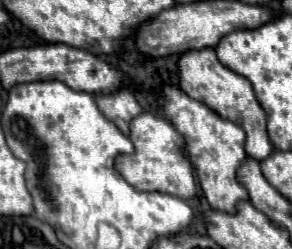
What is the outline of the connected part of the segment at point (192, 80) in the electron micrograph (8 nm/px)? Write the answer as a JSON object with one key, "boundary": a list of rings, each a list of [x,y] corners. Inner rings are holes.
{"boundary":[[[206,47],[206,49],[200,49],[200,51],[186,51],[178,59],[178,77],[180,77],[182,91],[186,91],[192,99],[198,99],[198,101],[206,103],[212,111],[230,119],[232,123],[240,125],[246,131],[244,149],[250,157],[262,161],[272,153],[272,145],[270,145],[270,139],[268,139],[268,133],[266,133],[266,115],[264,115],[260,103],[256,101],[256,95],[252,91],[250,81],[244,79],[242,75],[236,75],[228,67],[224,67],[218,61],[214,49]]]}

